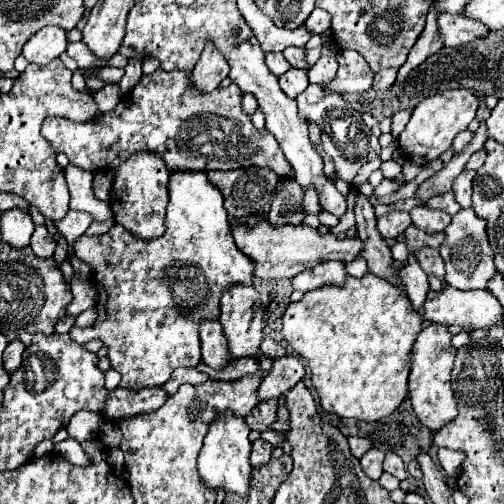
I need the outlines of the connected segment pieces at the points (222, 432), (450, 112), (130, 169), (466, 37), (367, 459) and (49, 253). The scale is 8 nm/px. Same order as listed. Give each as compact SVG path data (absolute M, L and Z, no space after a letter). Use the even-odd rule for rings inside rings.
M221 415L207 431L205 443L199 453L199 475L203 483L219 491L223 489L225 493L235 493L239 497L247 497L251 493L251 463L249 463L249 453L251 453L251 443L249 443L249 427L243 419L235 419L235 415Z
M451 89L451 91L441 91L437 95L425 97L423 101L415 105L411 121L407 123L403 133L397 137L399 149L415 165L427 165L429 161L437 159L443 151L451 147L459 131L469 127L469 123L475 119L477 107L479 107L479 99L469 89Z
M133 155L127 163L115 169L113 189L111 189L111 211L115 223L121 223L139 239L157 239L165 231L165 207L169 203L169 171L163 167L159 155Z
M441 13L437 17L437 25L439 25L439 35L445 47L457 47L487 35L487 31L483 31L483 27L475 23L475 19L467 19L463 15Z
M369 449L359 461L363 471L371 477L371 479L379 479L383 473L383 451L381 449Z
M37 225L35 227L35 233L31 237L31 249L37 257L43 257L43 259L51 259L53 257L53 251L55 251L55 237L43 227L43 225Z

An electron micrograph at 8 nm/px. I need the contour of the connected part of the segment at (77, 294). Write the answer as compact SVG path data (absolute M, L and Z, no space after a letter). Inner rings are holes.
M77 275L73 277L73 283L71 283L71 293L73 293L73 299L71 303L67 305L67 315L79 315L83 313L85 309L93 307L95 305L95 287L91 283L83 283L77 279Z

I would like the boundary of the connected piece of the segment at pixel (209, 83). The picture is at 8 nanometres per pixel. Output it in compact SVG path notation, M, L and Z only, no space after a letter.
M207 43L195 69L191 71L191 87L197 89L199 93L209 93L215 91L227 75L229 75L227 61L223 59L223 55L219 55L219 51L215 51L211 43Z

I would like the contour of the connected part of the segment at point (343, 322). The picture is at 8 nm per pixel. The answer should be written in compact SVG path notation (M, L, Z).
M365 273L361 279L347 277L343 287L325 285L307 291L301 301L289 303L283 313L283 337L293 351L307 363L311 371L311 383L319 395L321 409L337 413L341 417L353 417L361 421L377 421L393 413L407 395L409 375L409 351L413 339L423 329L419 313L411 307L409 299L399 293L397 287Z

